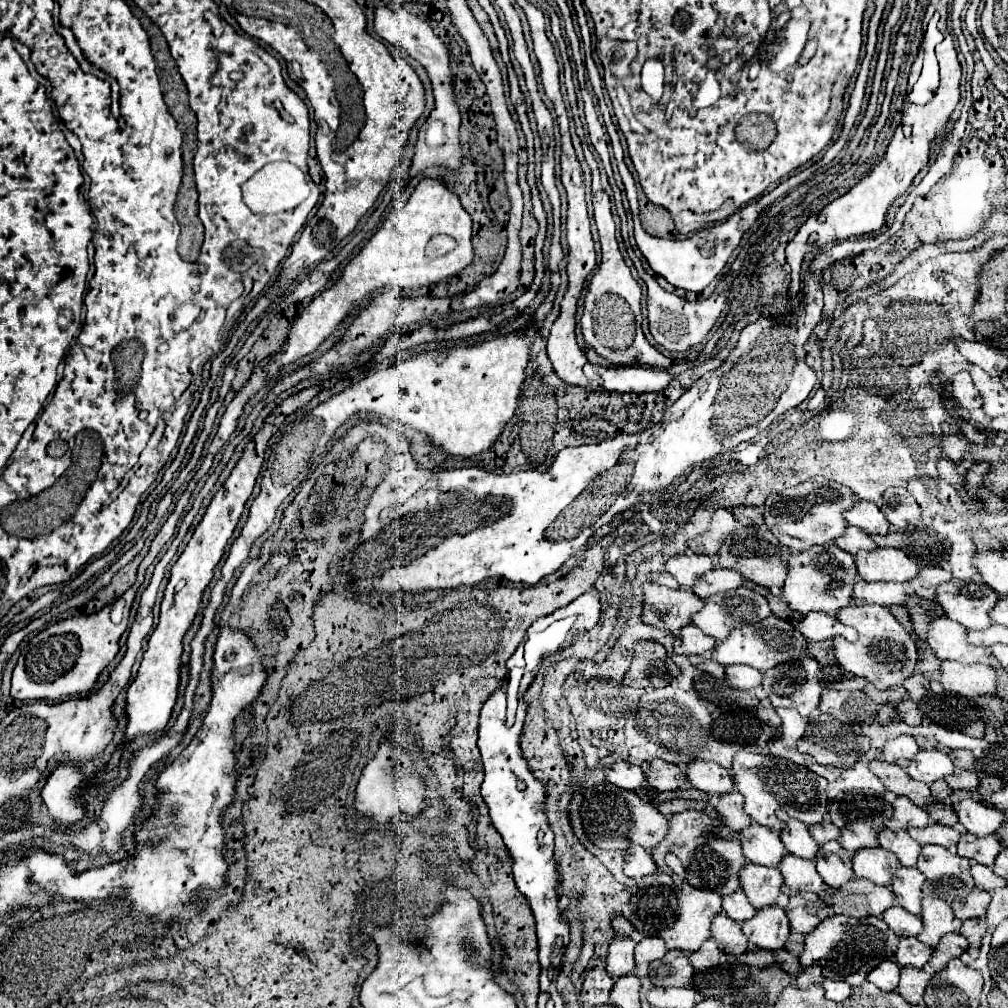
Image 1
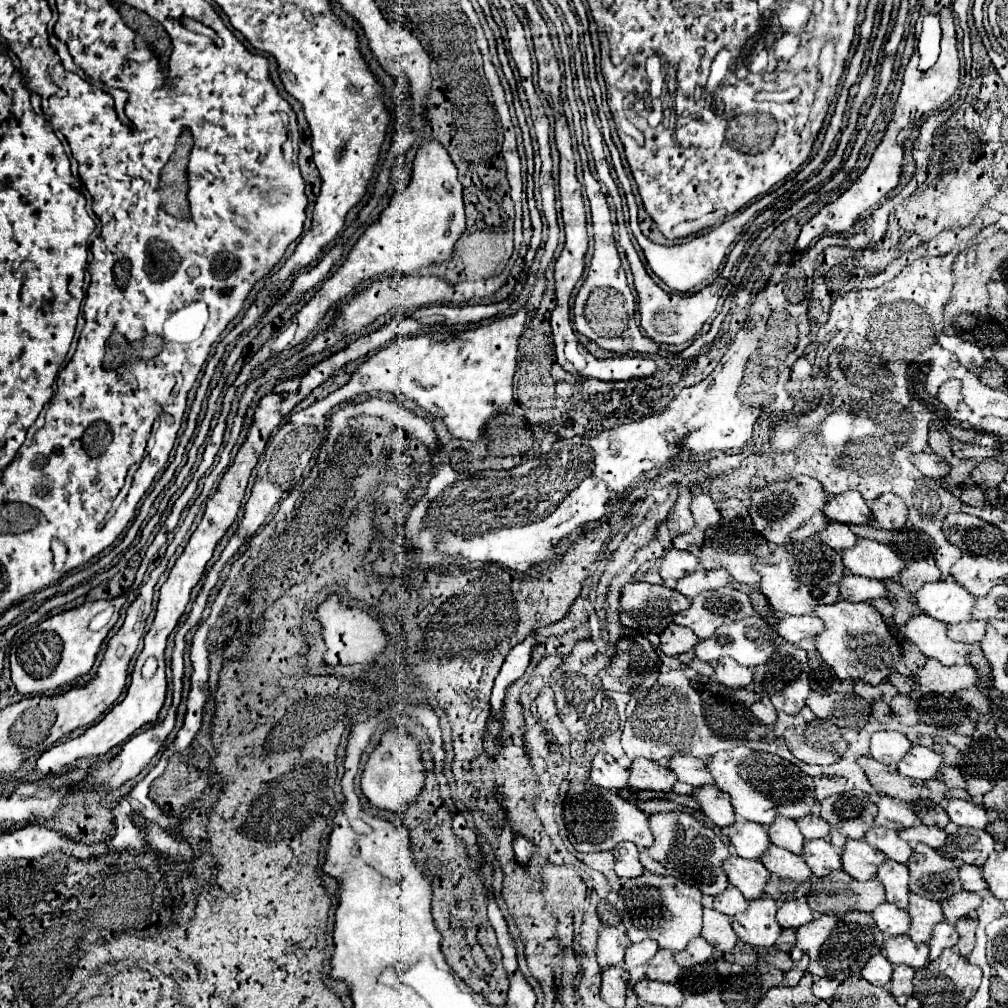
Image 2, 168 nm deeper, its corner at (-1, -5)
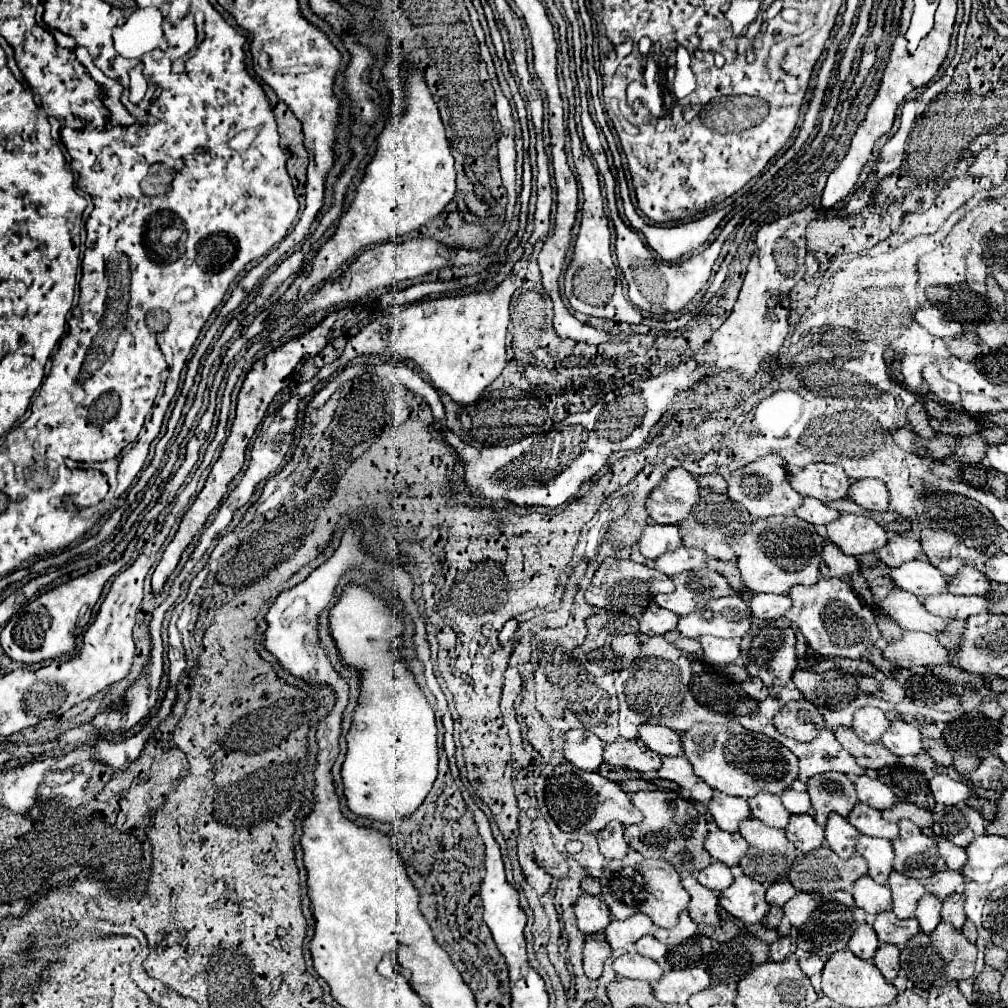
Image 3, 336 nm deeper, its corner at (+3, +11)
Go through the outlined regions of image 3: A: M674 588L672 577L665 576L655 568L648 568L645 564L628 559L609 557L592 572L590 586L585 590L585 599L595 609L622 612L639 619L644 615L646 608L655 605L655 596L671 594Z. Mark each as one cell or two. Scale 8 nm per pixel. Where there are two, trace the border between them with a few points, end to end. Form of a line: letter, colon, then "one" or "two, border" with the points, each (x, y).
A: one

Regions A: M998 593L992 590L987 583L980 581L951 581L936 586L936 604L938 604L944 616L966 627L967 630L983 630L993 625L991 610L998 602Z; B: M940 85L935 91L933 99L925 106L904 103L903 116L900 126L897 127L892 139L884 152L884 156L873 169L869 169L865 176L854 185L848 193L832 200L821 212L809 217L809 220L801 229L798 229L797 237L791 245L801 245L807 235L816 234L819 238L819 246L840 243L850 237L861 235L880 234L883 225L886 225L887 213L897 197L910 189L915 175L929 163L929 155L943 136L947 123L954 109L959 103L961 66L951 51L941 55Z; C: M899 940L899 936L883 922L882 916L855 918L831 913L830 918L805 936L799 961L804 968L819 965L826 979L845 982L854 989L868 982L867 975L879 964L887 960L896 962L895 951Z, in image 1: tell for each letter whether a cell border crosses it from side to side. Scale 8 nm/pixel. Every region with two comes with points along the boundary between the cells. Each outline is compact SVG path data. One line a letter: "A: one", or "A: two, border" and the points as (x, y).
A: one
B: one
C: one

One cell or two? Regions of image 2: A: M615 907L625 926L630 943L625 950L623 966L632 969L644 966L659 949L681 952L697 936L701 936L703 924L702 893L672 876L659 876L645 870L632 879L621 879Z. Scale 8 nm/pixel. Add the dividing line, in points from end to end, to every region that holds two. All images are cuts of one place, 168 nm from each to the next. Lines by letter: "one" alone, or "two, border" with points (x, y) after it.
A: two, border (630, 942), (651, 938), (660, 948)

